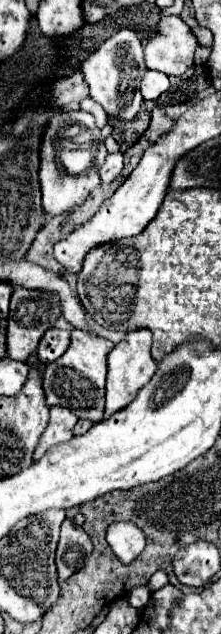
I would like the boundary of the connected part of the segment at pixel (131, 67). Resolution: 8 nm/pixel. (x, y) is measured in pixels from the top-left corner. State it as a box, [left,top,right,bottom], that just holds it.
[82,29,146,119]

